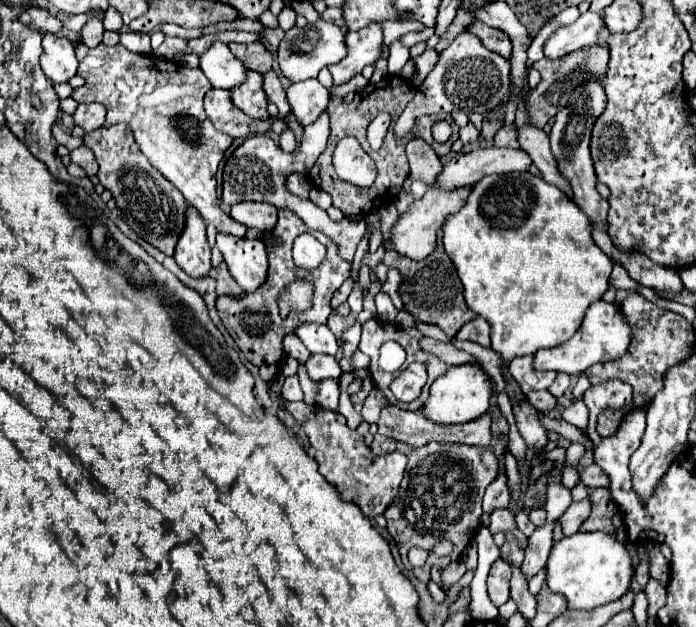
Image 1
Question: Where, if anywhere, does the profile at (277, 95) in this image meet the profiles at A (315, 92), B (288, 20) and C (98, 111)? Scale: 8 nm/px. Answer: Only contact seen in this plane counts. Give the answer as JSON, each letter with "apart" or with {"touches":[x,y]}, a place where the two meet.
{"A":{"touches":[287,100]},"B":"apart","C":"apart"}

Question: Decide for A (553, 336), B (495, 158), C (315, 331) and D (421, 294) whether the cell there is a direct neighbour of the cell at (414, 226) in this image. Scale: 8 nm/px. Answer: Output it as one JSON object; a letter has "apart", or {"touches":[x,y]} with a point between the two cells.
{"A":{"touches":[459,209]},"B":{"touches":[453,187]},"C":"apart","D":{"touches":[416,259]}}

